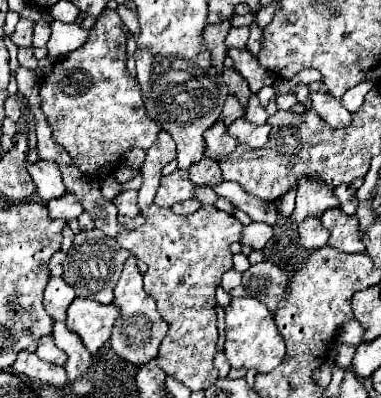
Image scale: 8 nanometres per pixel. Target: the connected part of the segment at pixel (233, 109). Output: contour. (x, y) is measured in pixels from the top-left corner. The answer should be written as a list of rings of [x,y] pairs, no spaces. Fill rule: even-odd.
[[[229,95],[229,97],[227,97],[227,103],[225,103],[225,109],[223,109],[223,113],[221,113],[221,119],[231,125],[235,119],[243,117],[245,111],[247,111],[247,109],[239,103],[239,99],[235,99],[235,95]]]

